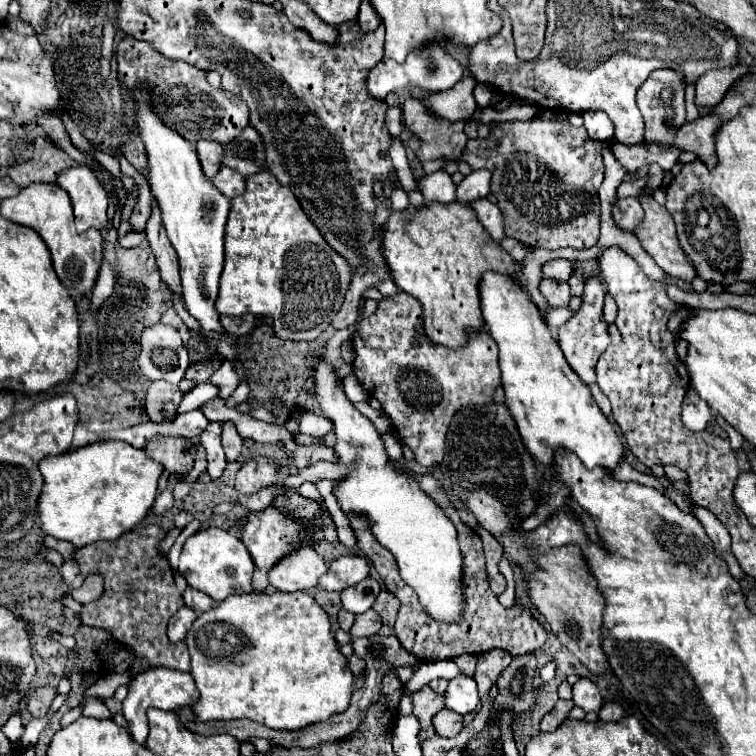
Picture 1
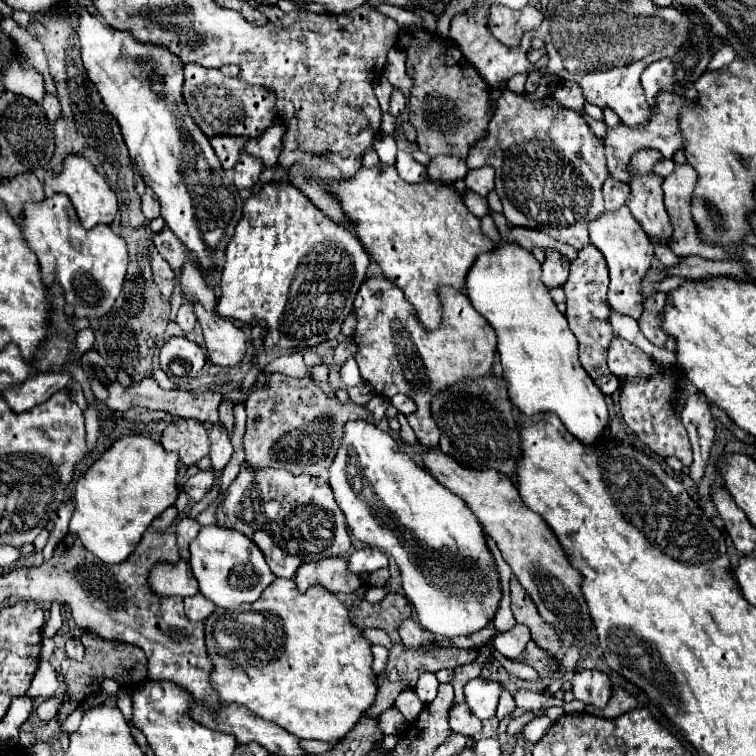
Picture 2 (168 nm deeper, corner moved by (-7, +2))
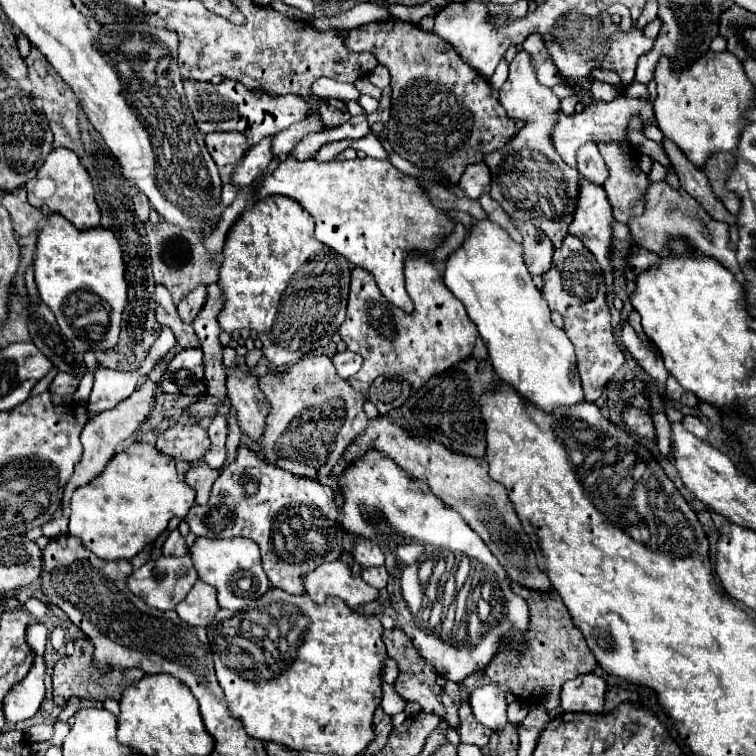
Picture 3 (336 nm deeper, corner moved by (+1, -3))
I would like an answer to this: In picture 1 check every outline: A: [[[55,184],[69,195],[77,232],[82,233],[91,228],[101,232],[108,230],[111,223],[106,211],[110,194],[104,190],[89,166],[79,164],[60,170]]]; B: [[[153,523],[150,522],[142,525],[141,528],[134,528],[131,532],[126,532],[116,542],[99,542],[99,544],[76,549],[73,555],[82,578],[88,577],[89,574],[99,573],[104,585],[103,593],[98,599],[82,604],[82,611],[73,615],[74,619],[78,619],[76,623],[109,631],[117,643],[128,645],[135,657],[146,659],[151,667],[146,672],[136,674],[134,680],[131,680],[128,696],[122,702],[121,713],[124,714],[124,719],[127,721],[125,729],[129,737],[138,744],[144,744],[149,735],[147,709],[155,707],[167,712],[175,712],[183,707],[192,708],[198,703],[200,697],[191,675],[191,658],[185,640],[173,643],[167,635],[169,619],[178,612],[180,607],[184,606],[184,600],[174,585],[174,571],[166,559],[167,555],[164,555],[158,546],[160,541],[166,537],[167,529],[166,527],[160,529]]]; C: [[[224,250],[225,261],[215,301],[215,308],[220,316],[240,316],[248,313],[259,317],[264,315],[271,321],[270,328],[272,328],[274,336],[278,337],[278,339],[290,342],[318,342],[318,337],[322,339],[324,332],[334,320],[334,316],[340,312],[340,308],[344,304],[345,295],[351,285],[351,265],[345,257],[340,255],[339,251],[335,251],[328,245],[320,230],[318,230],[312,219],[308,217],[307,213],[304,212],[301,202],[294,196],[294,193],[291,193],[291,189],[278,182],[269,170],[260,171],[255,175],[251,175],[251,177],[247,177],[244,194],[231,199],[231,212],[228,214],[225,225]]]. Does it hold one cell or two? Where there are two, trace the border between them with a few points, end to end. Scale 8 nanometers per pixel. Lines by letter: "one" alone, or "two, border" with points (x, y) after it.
A: one
B: two, border (151, 668), (166, 667), (190, 672)
C: one

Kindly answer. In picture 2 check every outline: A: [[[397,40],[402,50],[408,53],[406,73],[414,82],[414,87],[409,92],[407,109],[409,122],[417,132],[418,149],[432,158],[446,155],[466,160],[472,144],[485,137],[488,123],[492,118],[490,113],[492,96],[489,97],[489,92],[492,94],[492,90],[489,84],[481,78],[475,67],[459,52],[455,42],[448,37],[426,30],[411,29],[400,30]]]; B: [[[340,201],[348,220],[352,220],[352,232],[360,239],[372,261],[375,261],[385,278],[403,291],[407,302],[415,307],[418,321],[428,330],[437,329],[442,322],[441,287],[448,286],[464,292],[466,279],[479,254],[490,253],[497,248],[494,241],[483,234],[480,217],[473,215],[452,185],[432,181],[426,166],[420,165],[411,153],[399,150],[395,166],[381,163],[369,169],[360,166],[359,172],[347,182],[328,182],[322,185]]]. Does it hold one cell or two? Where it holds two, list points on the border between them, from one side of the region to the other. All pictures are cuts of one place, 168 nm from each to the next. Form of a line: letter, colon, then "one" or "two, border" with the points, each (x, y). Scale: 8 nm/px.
A: one
B: two, border (395, 166), (397, 173), (408, 182), (431, 181)

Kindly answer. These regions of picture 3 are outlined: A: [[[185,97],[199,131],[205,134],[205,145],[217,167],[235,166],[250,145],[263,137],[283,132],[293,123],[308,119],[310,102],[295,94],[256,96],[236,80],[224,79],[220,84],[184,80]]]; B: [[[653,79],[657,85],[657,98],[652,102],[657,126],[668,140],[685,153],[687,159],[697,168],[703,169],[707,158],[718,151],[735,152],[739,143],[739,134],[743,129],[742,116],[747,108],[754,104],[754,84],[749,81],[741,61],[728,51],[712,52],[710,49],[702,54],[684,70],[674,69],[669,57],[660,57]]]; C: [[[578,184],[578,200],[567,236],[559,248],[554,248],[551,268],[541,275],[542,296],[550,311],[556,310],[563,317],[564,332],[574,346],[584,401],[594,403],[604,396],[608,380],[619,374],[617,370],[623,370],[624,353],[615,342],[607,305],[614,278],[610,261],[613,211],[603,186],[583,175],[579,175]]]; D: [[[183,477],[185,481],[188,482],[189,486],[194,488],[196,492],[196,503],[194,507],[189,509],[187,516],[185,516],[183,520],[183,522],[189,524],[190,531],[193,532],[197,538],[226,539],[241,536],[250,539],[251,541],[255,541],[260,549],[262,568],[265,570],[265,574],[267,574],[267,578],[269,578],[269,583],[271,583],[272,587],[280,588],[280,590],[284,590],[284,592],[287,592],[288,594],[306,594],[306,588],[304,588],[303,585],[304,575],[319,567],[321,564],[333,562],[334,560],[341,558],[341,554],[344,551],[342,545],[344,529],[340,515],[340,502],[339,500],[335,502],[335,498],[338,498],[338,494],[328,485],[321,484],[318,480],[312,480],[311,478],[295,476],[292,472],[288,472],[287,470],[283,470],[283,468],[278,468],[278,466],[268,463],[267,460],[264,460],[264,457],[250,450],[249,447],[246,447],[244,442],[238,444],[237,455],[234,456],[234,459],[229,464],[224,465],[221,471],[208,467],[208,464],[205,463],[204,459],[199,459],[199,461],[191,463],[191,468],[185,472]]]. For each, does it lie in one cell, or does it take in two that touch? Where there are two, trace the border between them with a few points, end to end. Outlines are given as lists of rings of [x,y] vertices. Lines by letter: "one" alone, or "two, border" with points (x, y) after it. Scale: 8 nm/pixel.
A: two, border (206, 135), (211, 131), (235, 130), (239, 131), (250, 144)
B: one
C: two, border (567, 233), (575, 235), (594, 257), (603, 274), (603, 280), (606, 283), (608, 292)
D: two, border (220, 471), (212, 483), (208, 500), (203, 504), (196, 503)

